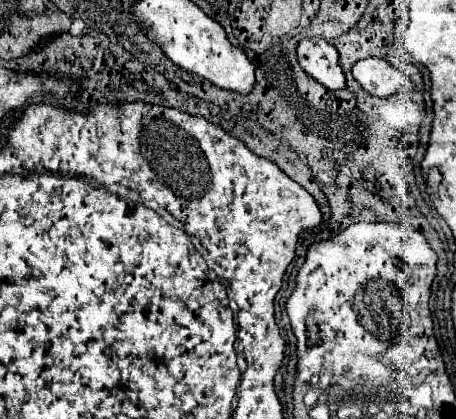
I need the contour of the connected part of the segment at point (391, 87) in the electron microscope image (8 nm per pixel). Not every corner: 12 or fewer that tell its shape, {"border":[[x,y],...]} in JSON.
{"border":[[379,57],[357,61],[353,77],[373,97],[391,97],[407,83]]}

